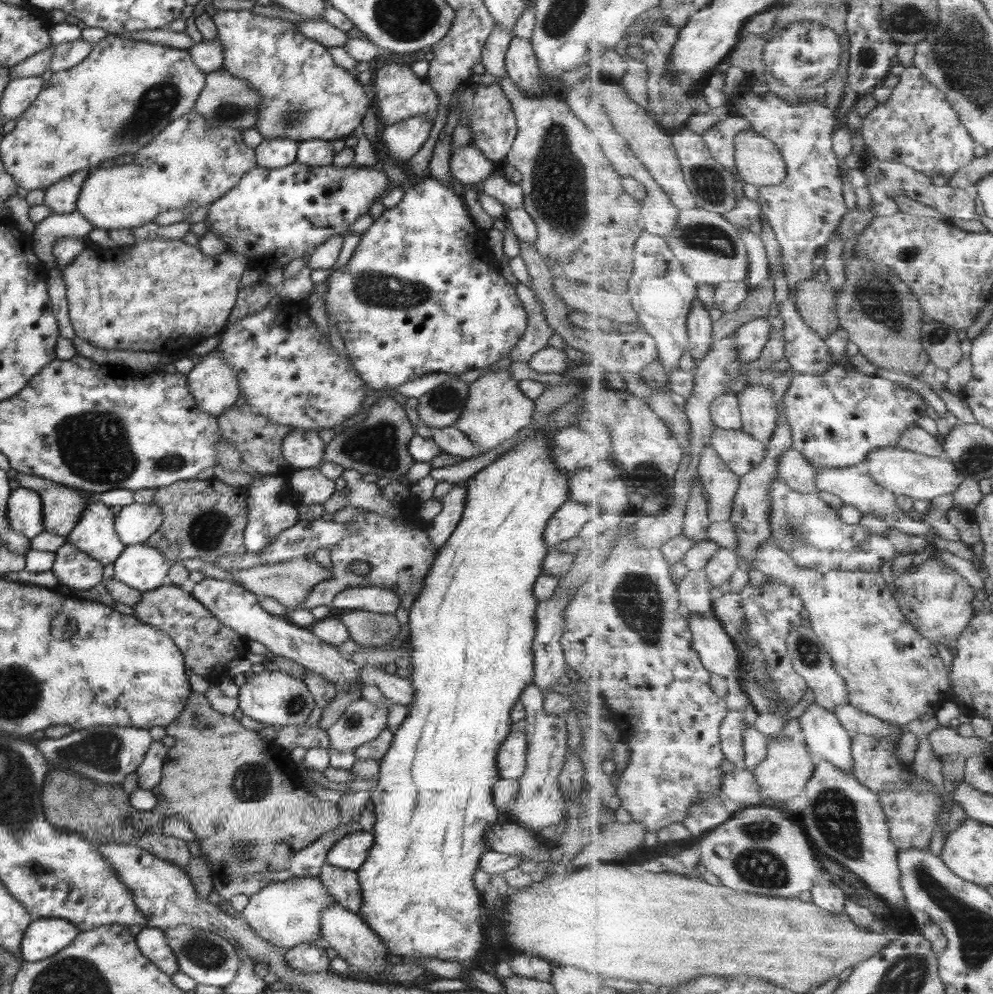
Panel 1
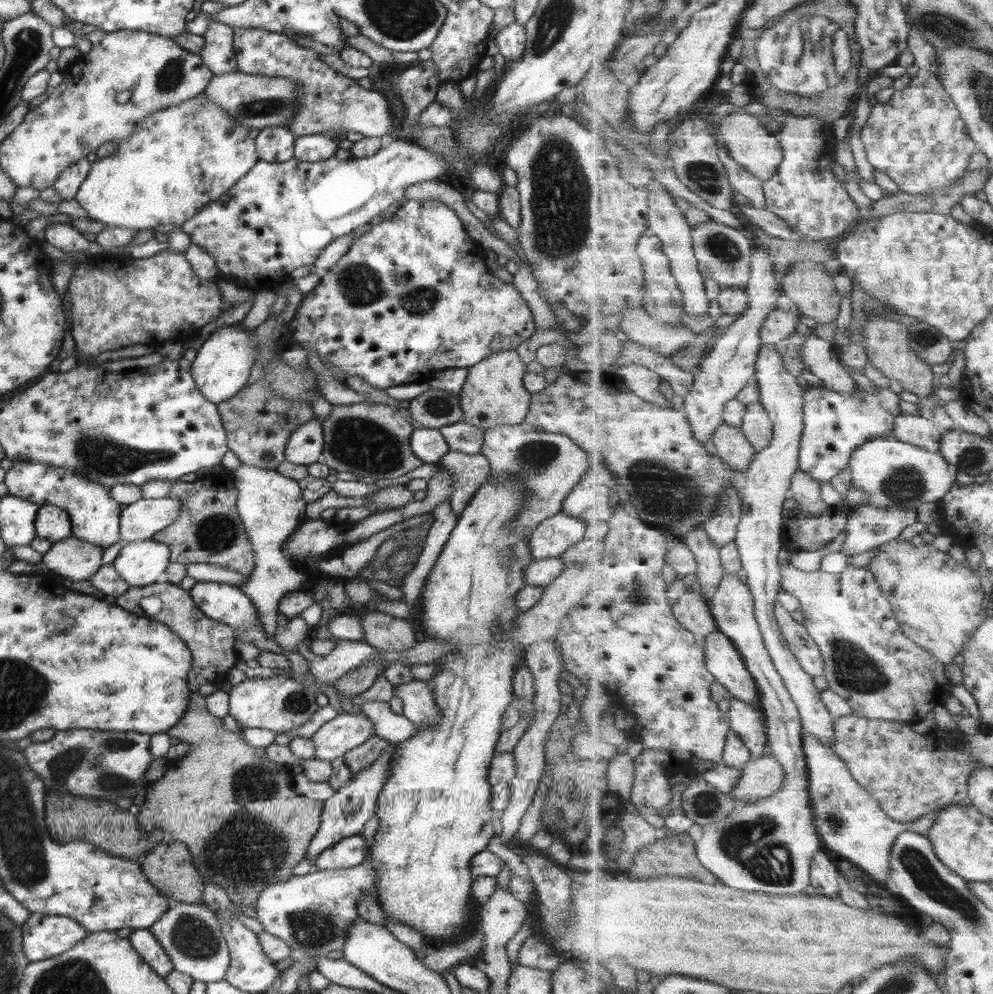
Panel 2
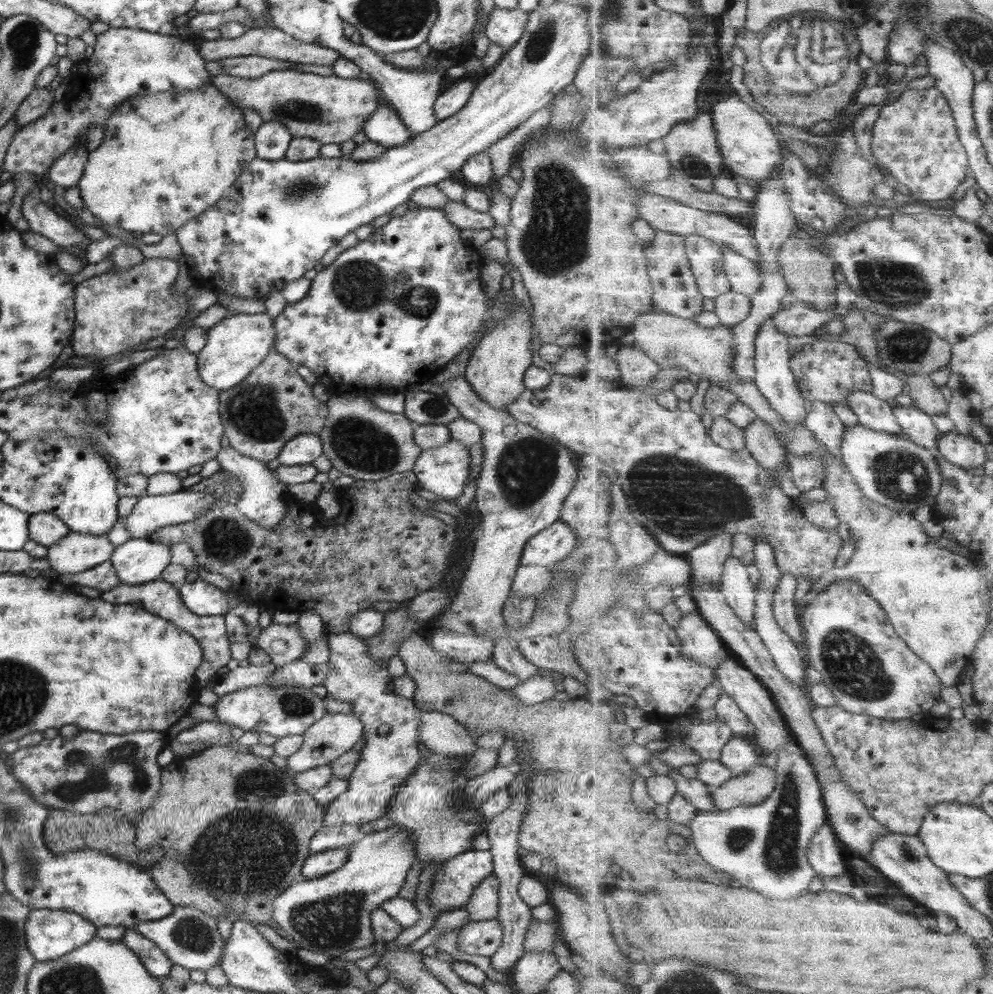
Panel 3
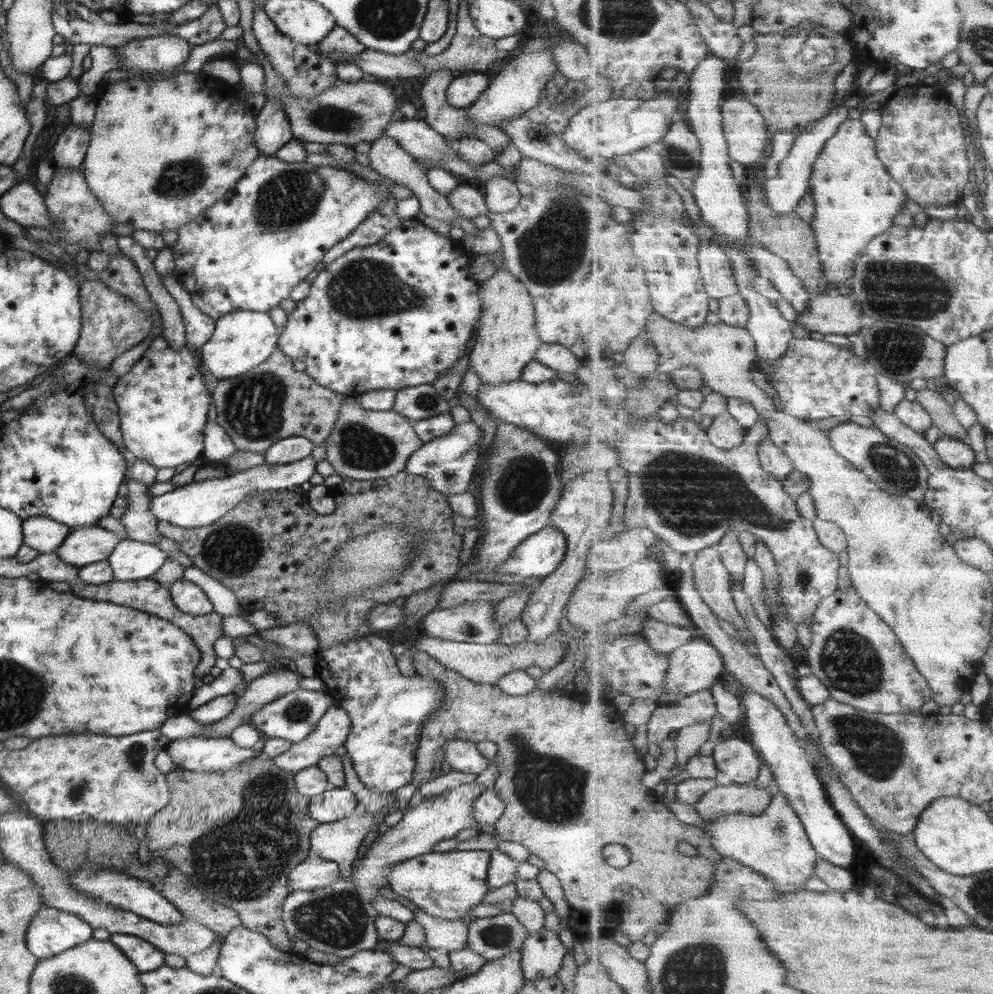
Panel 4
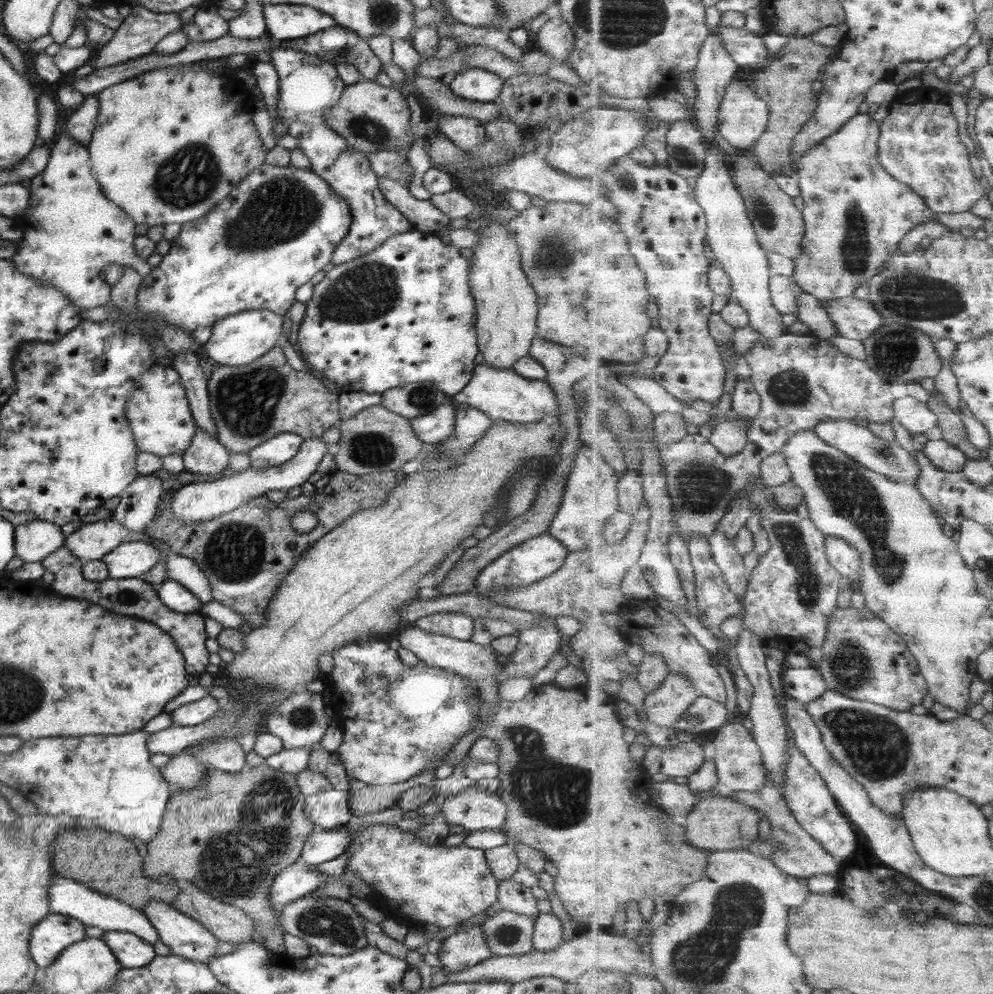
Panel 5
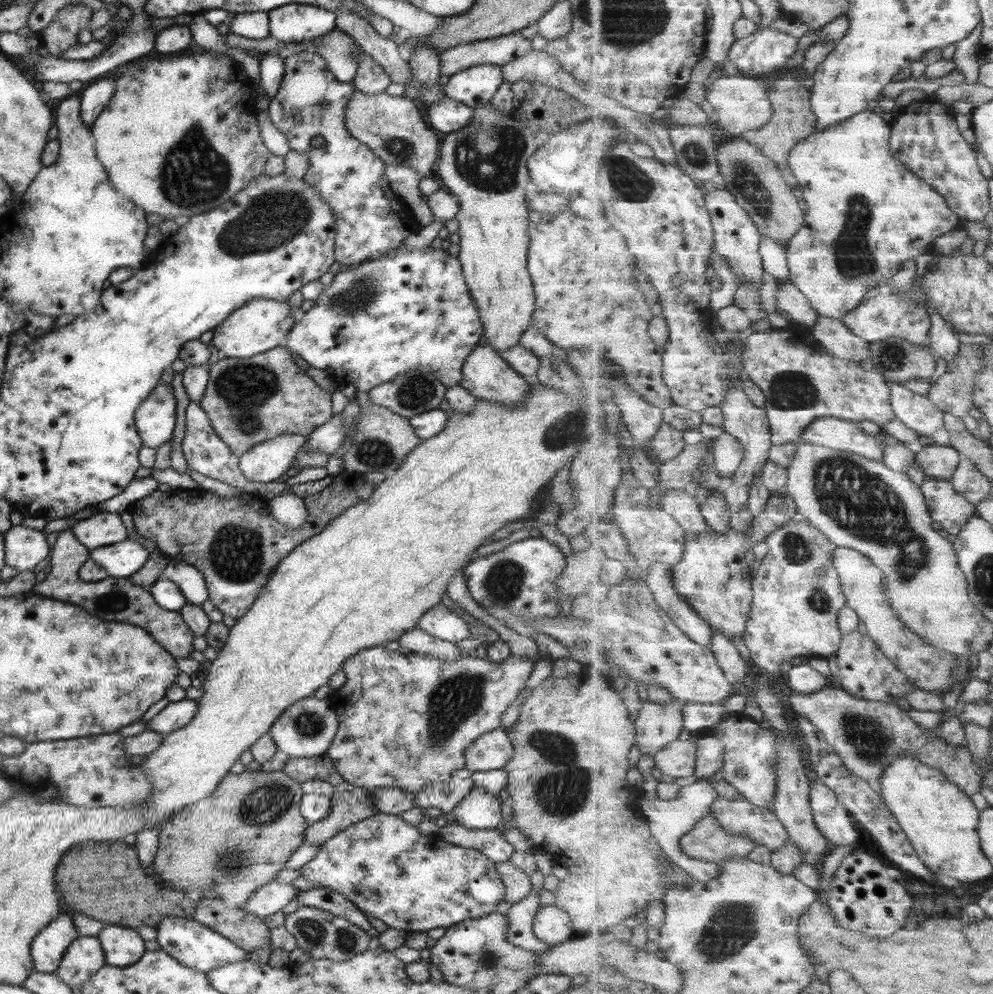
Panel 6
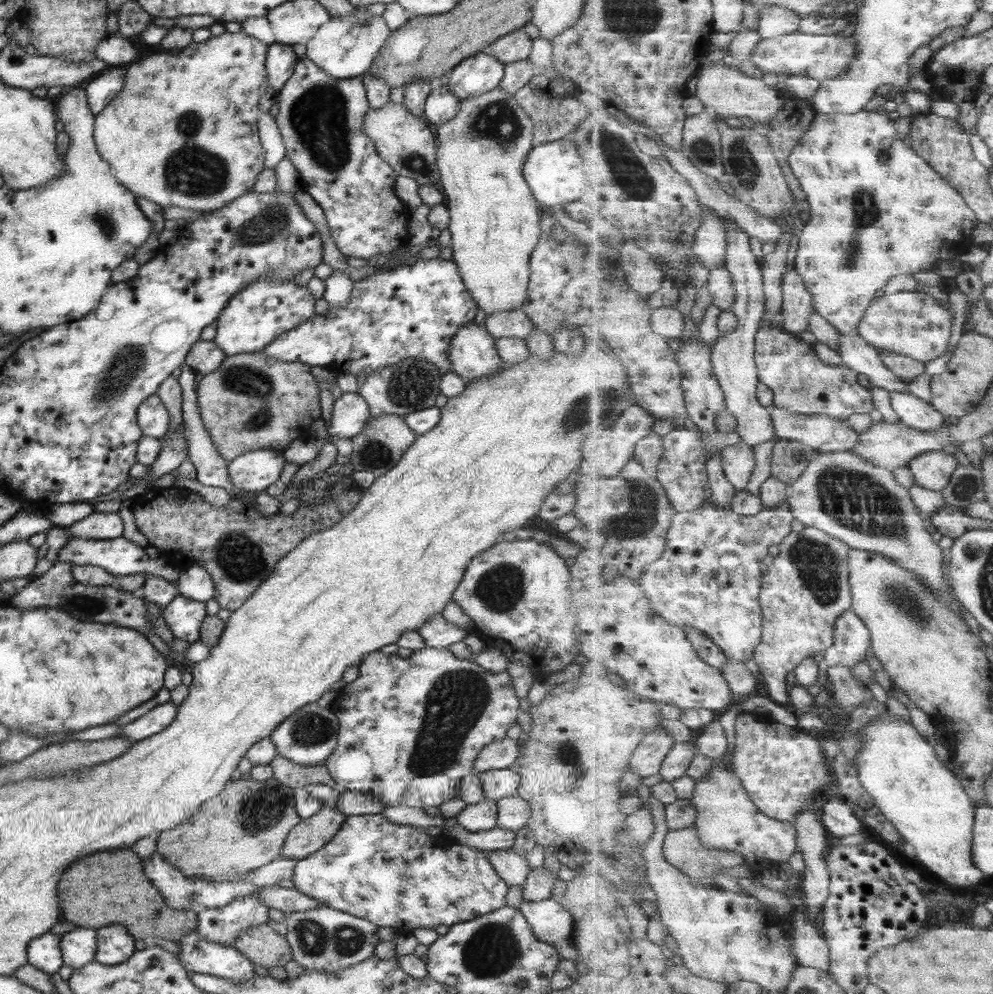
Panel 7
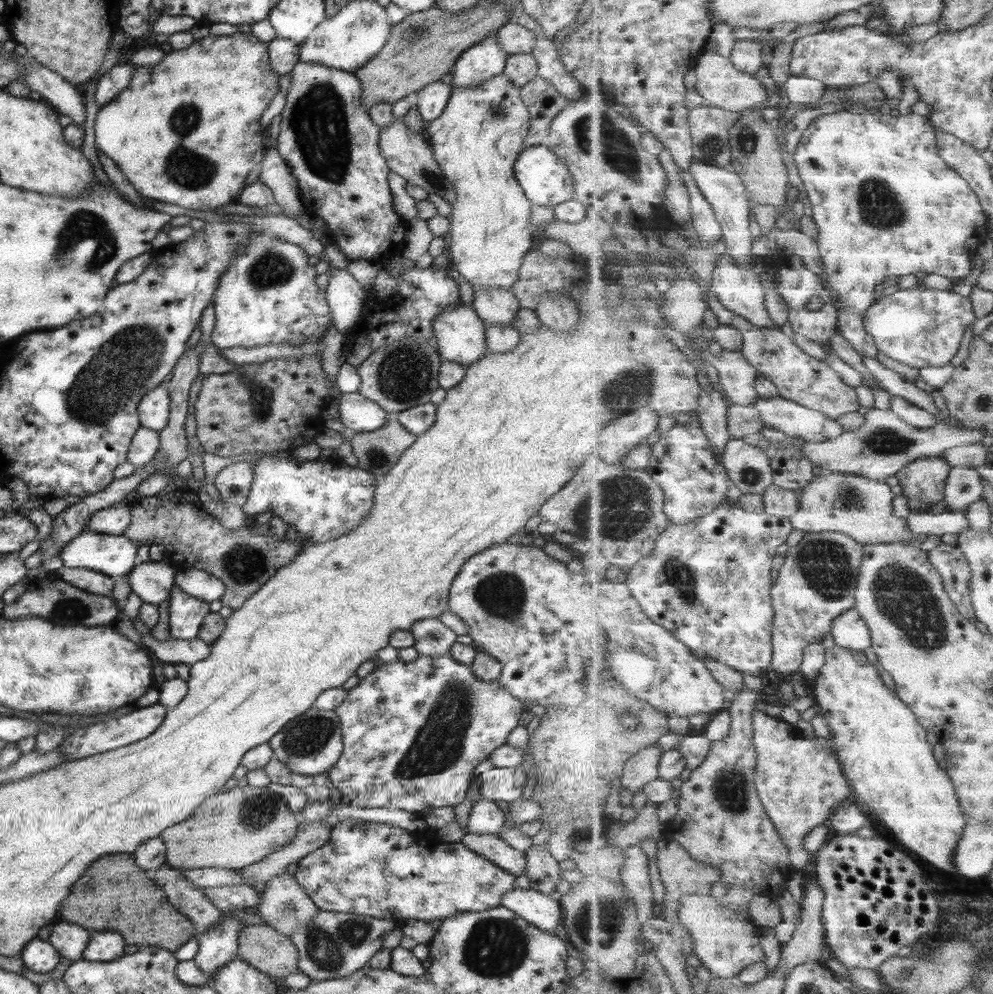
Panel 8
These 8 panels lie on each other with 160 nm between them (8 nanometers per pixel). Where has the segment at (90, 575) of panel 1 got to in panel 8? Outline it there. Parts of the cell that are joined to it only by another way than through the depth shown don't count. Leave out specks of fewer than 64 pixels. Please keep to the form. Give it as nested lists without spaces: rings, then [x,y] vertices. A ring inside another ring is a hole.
[[[115,503],[104,509],[96,510],[96,513],[89,517],[86,530],[119,536],[128,527],[130,520],[130,506]]]

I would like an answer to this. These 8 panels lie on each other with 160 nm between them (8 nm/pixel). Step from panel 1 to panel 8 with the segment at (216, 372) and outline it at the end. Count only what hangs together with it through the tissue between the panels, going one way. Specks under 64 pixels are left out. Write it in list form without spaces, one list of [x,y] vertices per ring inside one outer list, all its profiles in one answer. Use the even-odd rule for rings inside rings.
[[[266,232],[249,234],[245,250],[239,251],[226,264],[217,279],[212,296],[215,323],[208,341],[217,349],[236,349],[283,343],[298,346],[304,340],[321,338],[332,323],[331,314],[324,290],[315,282],[314,266],[307,264],[307,258],[308,255],[295,244],[277,240]]]

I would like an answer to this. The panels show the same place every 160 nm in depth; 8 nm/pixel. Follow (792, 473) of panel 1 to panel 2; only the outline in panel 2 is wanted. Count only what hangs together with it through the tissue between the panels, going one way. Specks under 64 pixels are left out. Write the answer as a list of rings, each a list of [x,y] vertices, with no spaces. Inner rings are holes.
[[[799,468],[793,477],[790,495],[799,503],[802,512],[813,517],[823,516],[829,508],[821,498],[821,482],[817,482],[803,468]]]

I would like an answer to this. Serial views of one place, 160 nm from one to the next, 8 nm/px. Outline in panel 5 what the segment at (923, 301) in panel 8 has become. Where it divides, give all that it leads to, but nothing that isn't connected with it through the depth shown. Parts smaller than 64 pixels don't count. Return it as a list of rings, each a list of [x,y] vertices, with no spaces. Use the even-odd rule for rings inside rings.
[[[855,296],[836,298],[830,300],[827,306],[827,314],[838,328],[838,334],[845,338],[854,338],[862,342],[867,341],[887,321],[877,312],[872,301]]]

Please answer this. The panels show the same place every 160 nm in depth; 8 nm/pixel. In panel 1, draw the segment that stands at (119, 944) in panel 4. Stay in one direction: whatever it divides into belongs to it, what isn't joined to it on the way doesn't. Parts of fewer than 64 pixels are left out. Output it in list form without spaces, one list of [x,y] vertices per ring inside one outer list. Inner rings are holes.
[[[145,926],[134,939],[140,953],[163,974],[170,977],[178,970],[175,957],[167,946],[162,930]]]

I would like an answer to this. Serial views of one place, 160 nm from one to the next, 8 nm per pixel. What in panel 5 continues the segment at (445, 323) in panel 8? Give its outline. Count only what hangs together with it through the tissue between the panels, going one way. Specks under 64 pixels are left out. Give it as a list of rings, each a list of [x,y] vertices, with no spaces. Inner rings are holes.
[[[481,362],[474,366],[467,384],[457,394],[452,395],[451,400],[455,404],[466,404],[484,412],[490,420],[525,425],[557,416],[558,404],[554,396],[544,380],[529,380],[519,376],[511,368],[498,369]]]

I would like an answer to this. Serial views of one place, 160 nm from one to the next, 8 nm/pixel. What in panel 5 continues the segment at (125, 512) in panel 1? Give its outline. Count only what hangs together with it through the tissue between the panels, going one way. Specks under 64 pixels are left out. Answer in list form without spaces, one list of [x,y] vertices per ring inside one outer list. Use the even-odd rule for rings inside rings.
[[[321,437],[306,438],[301,441],[297,454],[279,466],[272,466],[265,470],[243,469],[231,477],[218,476],[210,482],[191,482],[181,485],[171,493],[170,509],[182,521],[193,522],[215,518],[218,514],[229,512],[241,503],[247,502],[256,496],[265,495],[267,490],[289,490],[305,482],[317,468],[319,460],[332,450],[321,441]]]

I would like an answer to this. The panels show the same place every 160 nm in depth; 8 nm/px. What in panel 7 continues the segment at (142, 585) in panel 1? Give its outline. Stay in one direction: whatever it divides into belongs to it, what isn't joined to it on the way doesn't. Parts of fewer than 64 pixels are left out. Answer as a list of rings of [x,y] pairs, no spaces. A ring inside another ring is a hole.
[[[122,536],[109,540],[82,539],[71,537],[68,543],[58,552],[58,560],[68,562],[73,566],[97,566],[112,574],[115,578],[130,574],[157,575],[164,578],[167,582],[173,583],[175,595],[180,595],[177,584],[179,569],[173,567],[163,557],[150,559],[145,554],[143,548],[135,545],[134,542],[124,539]]]

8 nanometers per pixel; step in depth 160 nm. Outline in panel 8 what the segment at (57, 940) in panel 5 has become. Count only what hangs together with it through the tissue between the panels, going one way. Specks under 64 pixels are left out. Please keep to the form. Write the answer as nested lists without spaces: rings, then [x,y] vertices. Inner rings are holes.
[[[38,937],[24,944],[19,957],[26,968],[37,974],[51,972],[55,964],[59,962],[59,954],[53,946]]]

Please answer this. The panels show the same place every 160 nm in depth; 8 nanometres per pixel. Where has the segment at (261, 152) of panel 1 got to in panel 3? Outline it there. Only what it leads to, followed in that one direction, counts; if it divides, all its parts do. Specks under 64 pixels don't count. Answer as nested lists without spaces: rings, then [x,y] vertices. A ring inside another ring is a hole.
[[[261,121],[254,132],[256,157],[266,161],[283,159],[292,136],[277,121]]]

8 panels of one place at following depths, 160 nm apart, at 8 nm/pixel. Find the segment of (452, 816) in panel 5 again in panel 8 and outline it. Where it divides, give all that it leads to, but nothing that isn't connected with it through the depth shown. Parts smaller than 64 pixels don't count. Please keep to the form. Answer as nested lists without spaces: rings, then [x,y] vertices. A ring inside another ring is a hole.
[[[481,799],[471,806],[467,830],[473,834],[495,835],[503,829],[504,819],[504,813],[495,802]]]

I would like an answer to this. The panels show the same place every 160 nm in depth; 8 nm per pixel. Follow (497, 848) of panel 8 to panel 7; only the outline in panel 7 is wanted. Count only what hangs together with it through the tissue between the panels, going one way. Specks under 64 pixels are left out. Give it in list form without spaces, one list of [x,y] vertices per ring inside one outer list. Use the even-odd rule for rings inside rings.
[[[511,849],[487,851],[486,860],[507,886],[522,886],[528,873],[525,857],[520,857]]]

